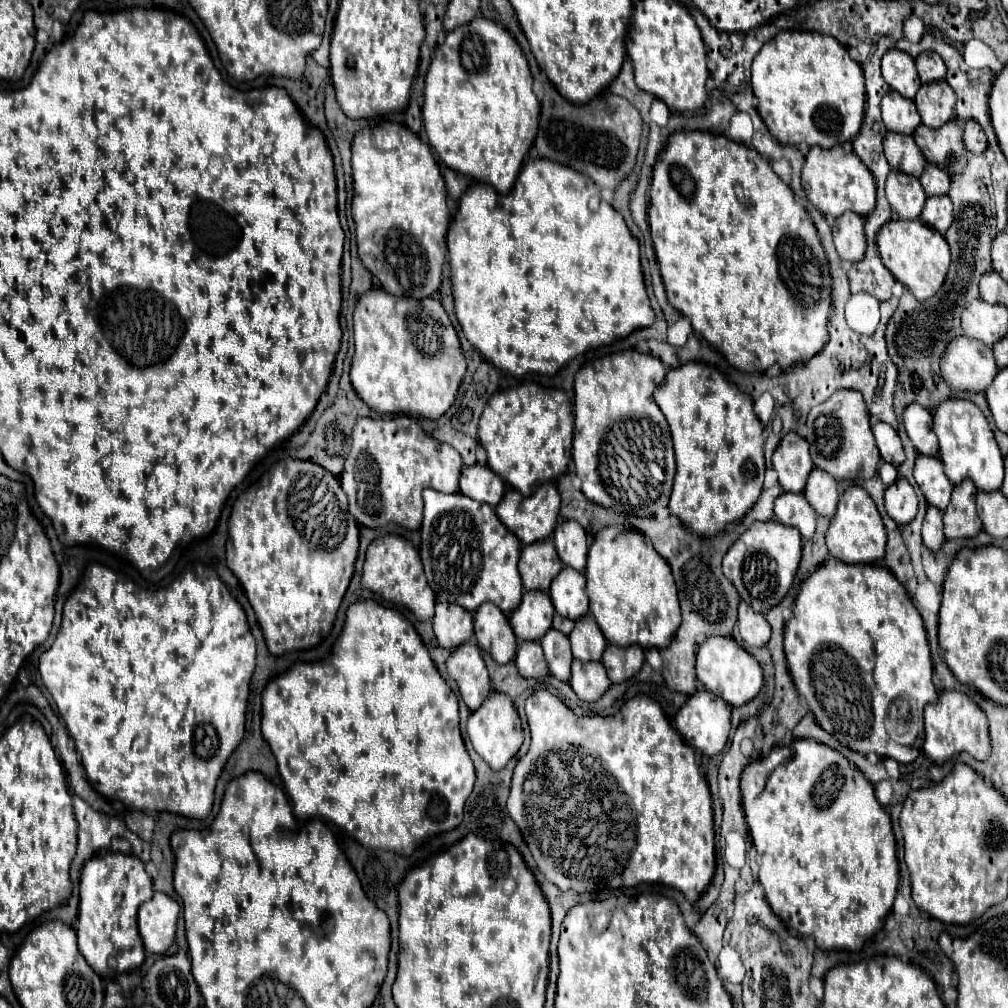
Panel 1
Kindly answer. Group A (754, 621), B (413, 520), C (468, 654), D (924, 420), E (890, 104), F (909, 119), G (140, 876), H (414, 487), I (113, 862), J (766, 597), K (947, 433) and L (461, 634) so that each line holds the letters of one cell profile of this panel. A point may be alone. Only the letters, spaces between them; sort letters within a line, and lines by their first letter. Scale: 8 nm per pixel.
A
B H
C
D
E F
G I
J
K
L

